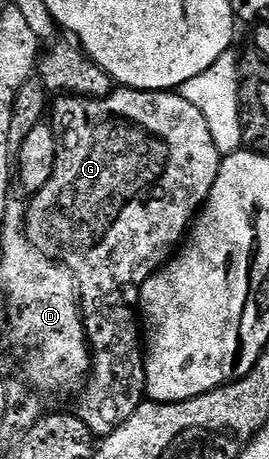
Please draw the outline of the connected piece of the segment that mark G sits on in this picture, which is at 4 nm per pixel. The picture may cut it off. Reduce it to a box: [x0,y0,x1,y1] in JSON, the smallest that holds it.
[24,87,222,439]

